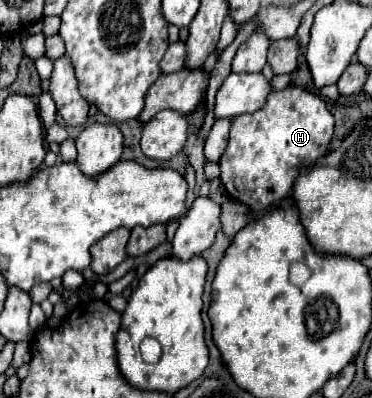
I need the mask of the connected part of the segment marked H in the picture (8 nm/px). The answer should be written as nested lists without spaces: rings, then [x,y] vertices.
[[[301,86],[273,90],[261,110],[233,118],[229,146],[219,160],[221,182],[229,198],[251,210],[281,202],[291,192],[301,168],[313,166],[327,154],[333,126],[335,120],[319,96]]]

